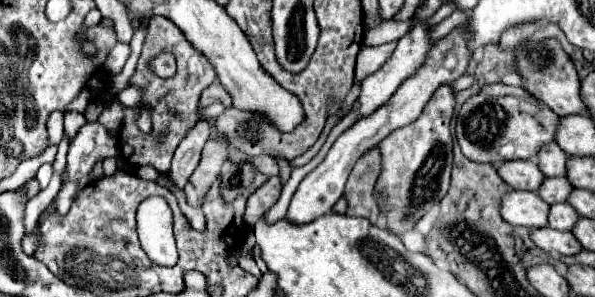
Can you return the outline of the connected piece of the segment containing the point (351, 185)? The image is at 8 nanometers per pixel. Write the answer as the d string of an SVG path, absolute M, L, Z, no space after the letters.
M373 148L371 152L361 156L361 160L355 164L347 180L345 198L349 204L347 206L349 216L363 216L373 224L377 222L379 206L373 202L373 198L369 198L369 186L377 182L379 172L381 172L381 160L377 154L377 148Z

